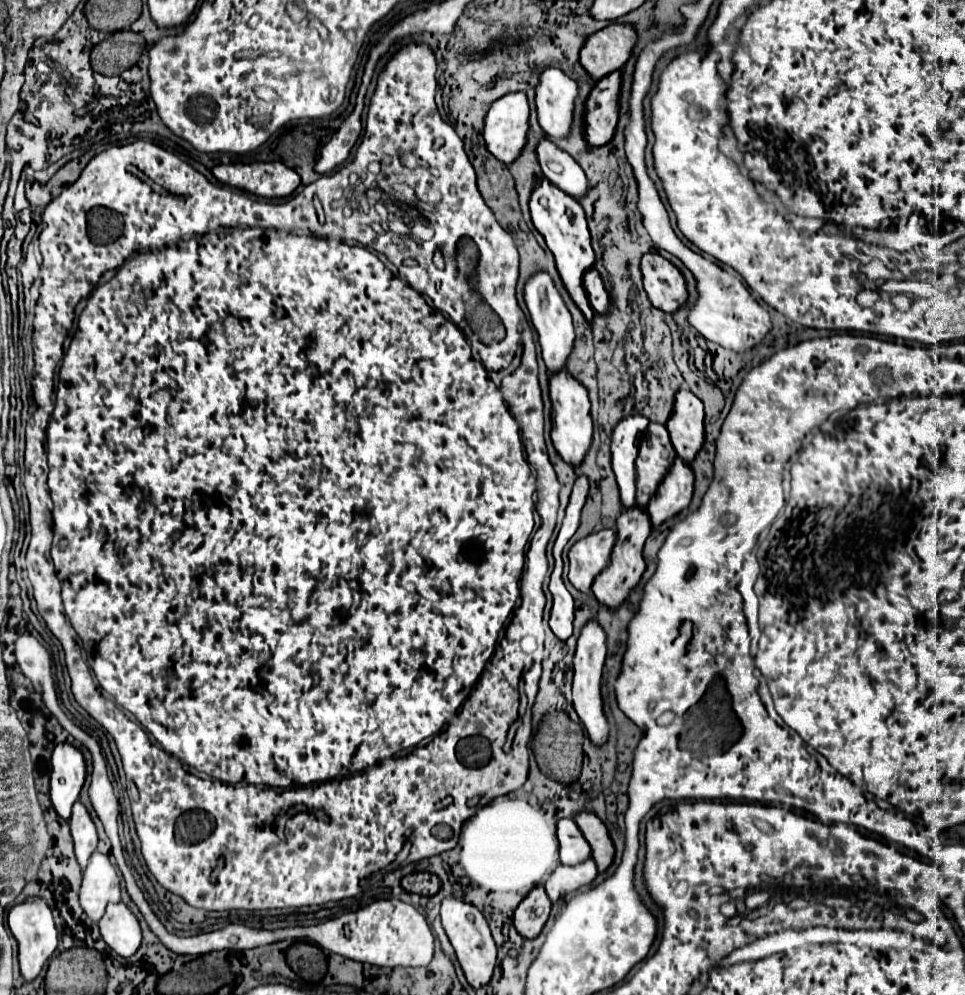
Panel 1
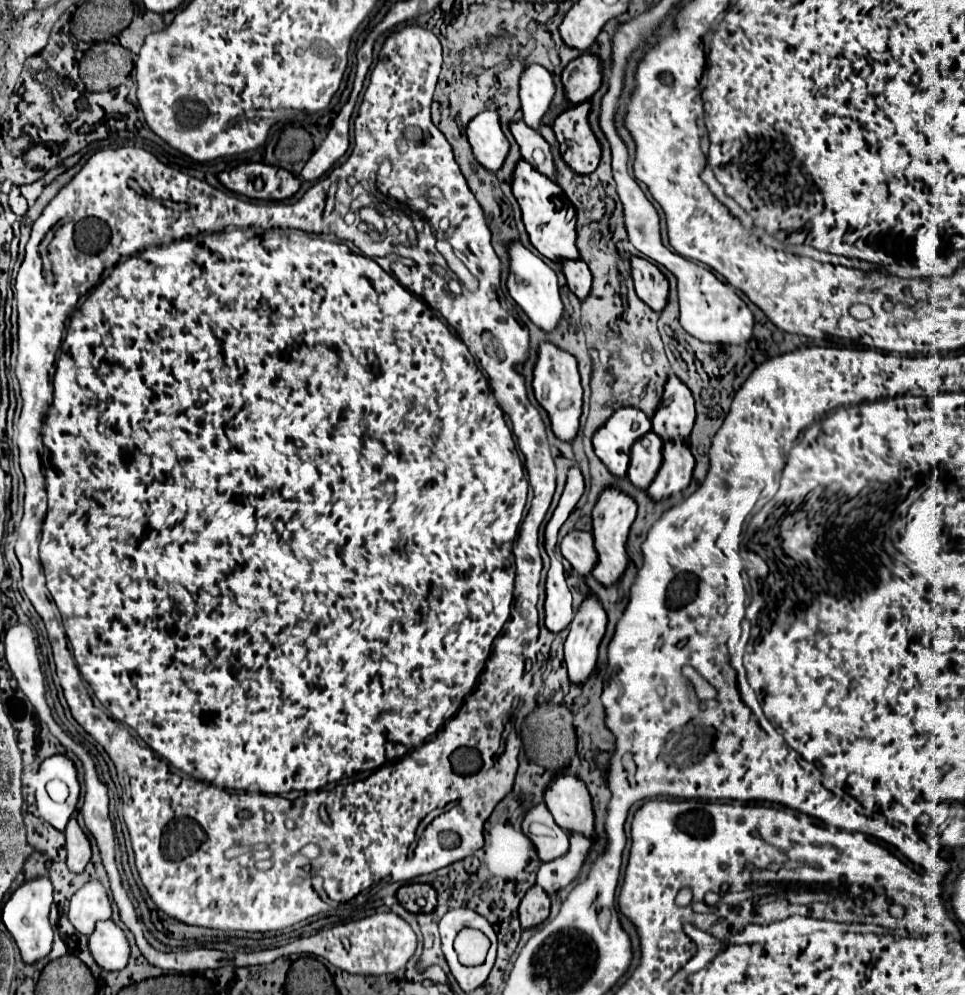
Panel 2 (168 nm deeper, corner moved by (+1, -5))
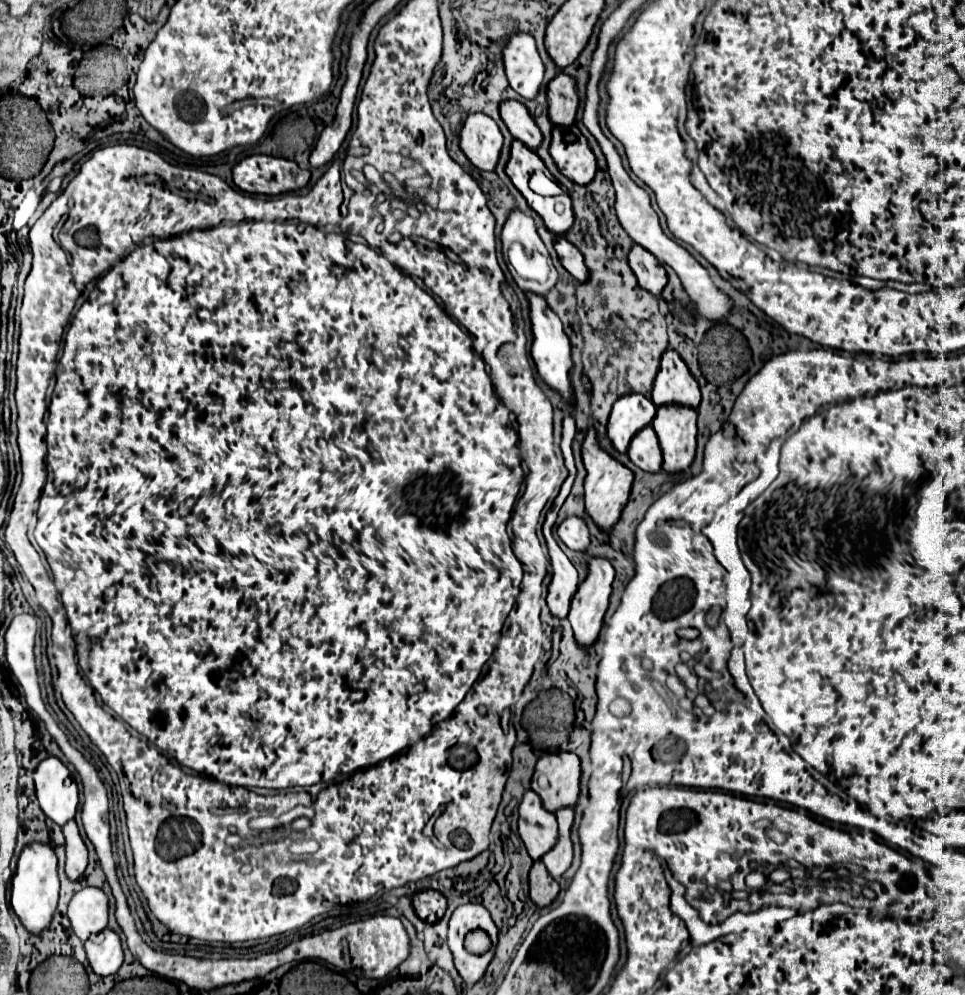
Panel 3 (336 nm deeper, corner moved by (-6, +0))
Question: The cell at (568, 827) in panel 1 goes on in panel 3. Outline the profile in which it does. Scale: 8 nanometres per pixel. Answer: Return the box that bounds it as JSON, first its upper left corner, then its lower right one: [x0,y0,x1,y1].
[518,790,556,858]

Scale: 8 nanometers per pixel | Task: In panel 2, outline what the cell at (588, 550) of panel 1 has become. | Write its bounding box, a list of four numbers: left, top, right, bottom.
[559,529,597,577]

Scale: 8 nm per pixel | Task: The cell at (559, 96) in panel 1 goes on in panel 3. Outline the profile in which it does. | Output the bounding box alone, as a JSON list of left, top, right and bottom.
[502,32,544,98]

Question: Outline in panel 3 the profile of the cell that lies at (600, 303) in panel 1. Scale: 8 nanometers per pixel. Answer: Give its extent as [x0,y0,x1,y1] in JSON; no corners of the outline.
[554,236,588,282]

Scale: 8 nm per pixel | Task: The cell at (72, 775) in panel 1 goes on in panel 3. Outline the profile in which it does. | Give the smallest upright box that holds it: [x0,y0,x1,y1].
[34,756,78,826]

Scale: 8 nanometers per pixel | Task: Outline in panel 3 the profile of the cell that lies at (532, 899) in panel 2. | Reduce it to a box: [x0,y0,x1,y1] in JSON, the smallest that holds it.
[530,860,558,906]

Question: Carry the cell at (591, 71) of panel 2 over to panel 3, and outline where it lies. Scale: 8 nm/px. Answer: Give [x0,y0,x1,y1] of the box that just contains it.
[546,72,578,142]

